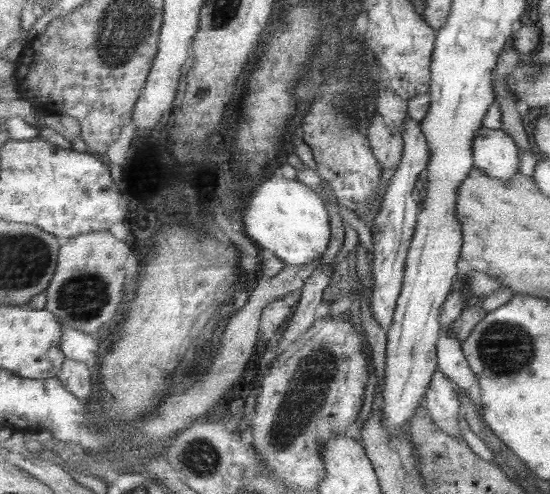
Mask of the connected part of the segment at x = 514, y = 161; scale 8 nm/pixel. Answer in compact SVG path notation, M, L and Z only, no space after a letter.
M481 127L473 141L476 167L504 181L519 174L519 151L515 140L501 129Z

